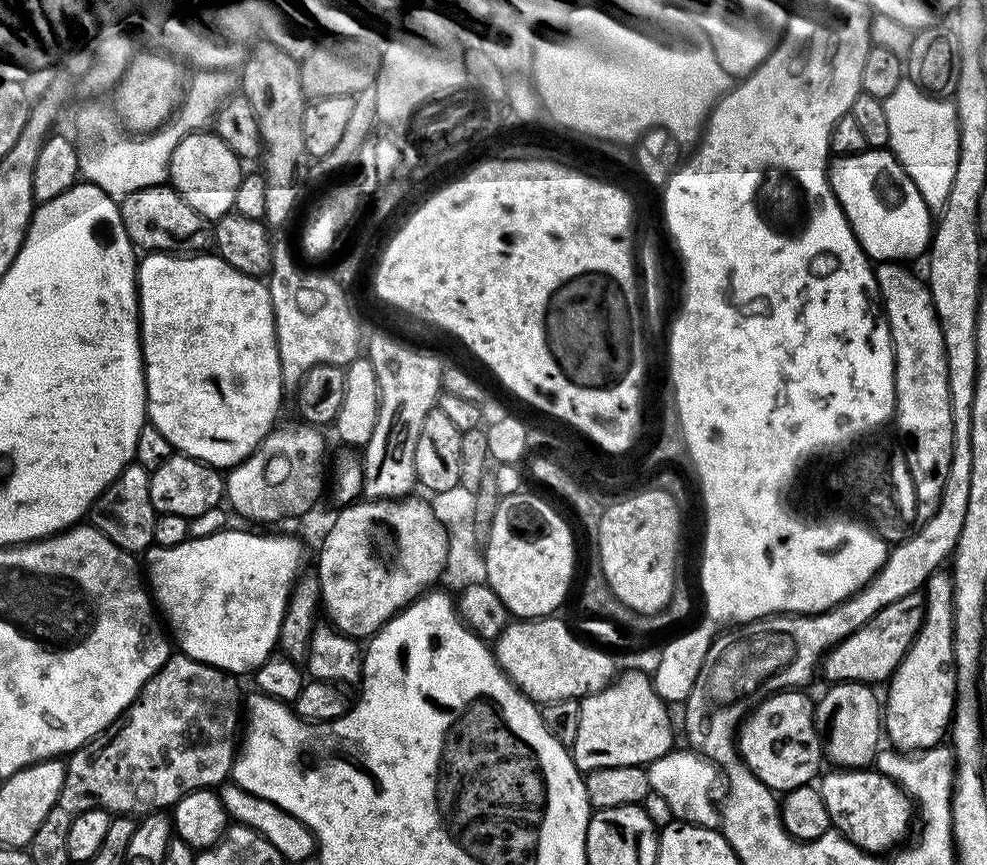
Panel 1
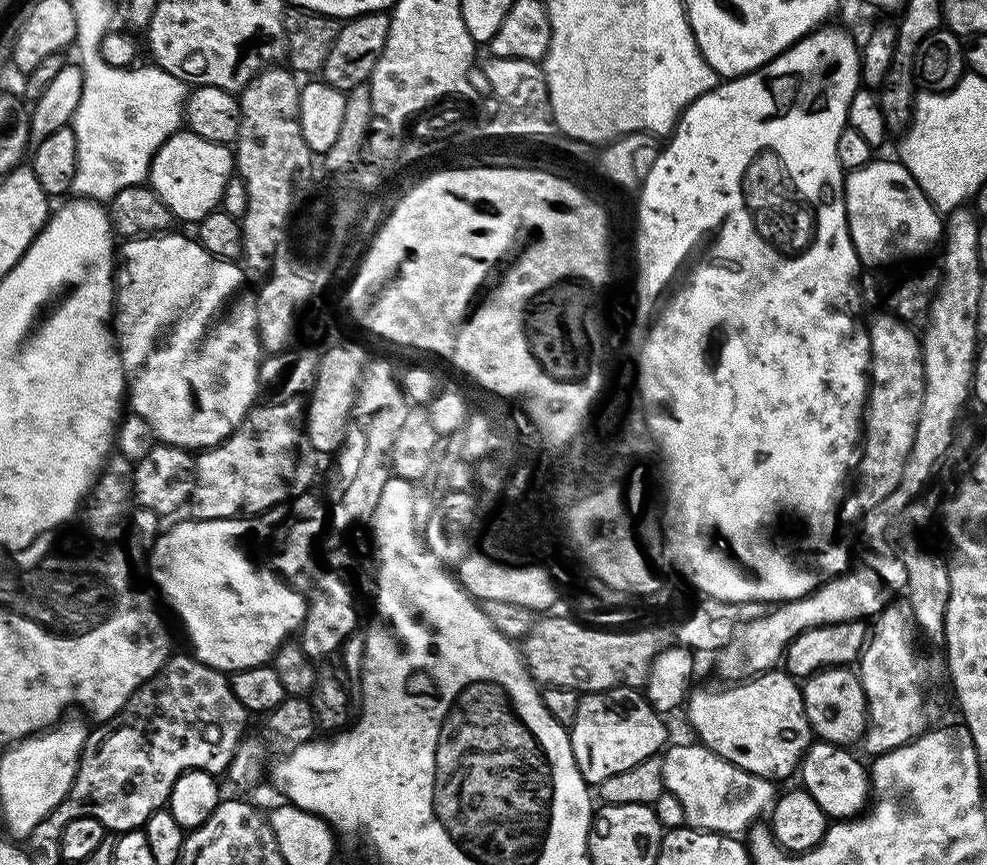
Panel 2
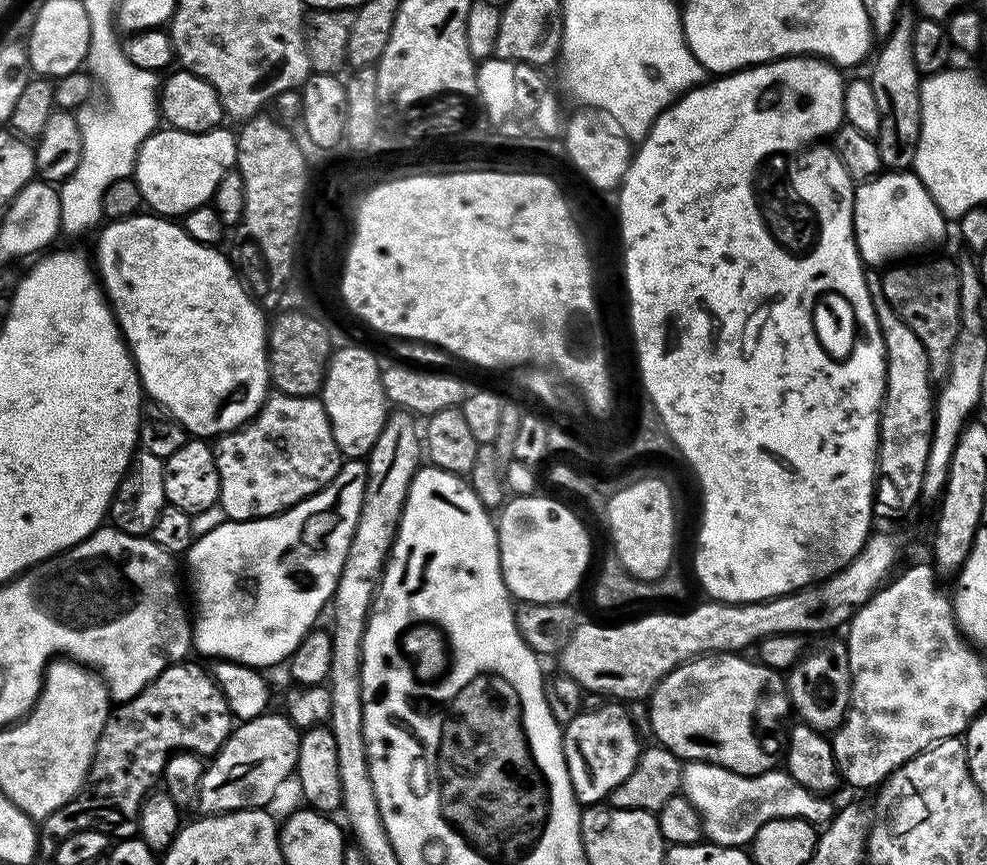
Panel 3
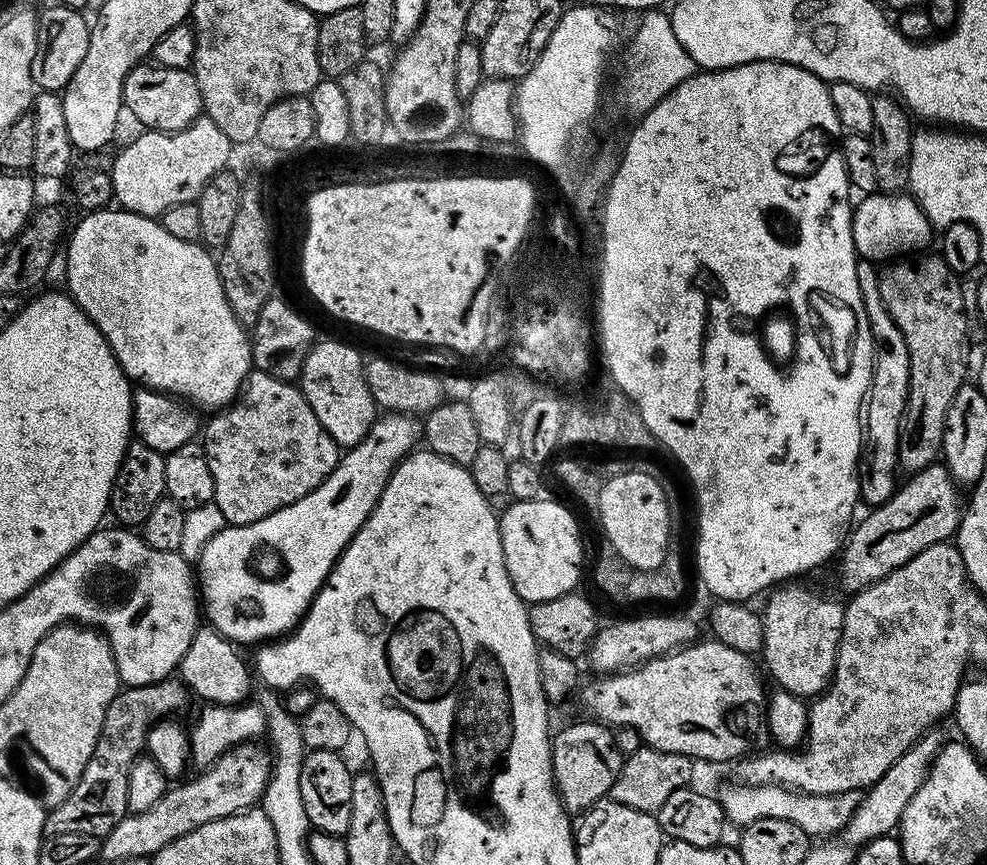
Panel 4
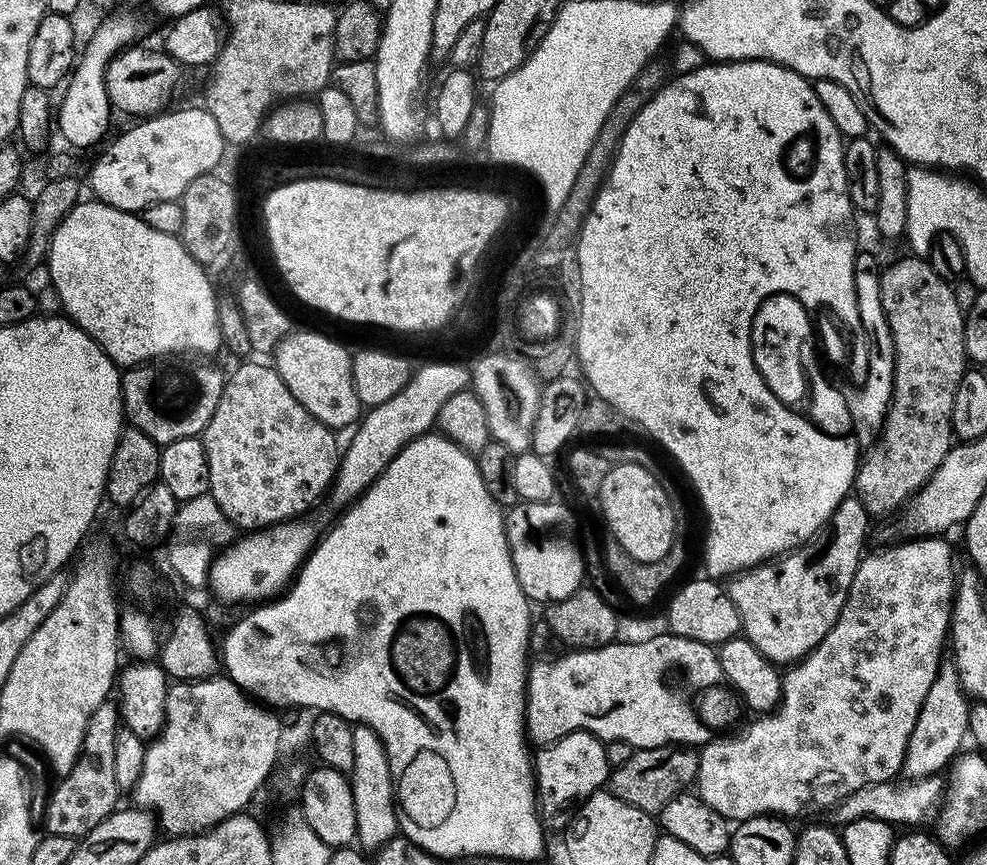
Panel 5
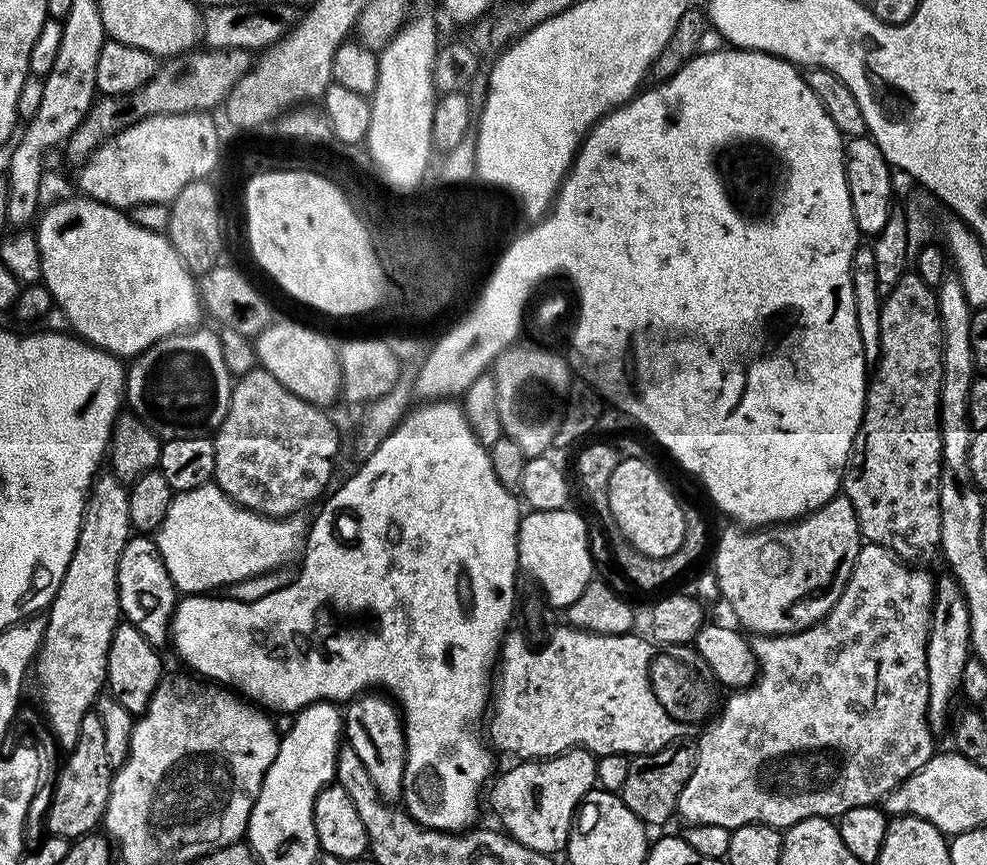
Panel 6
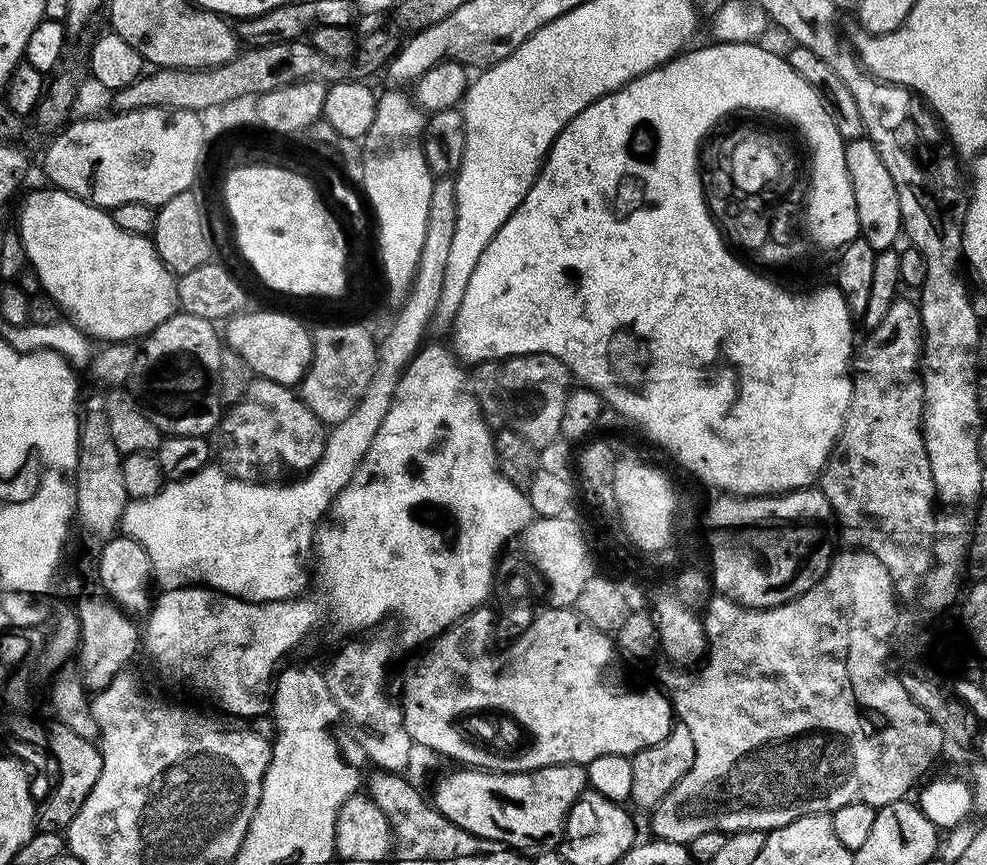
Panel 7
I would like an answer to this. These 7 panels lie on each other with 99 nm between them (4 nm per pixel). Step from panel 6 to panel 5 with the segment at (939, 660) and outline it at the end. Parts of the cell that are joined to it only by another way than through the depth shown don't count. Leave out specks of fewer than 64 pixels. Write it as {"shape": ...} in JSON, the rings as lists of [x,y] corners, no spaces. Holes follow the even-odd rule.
{"shape":[[[941,663],[938,674],[922,702],[922,710],[914,722],[914,730],[908,739],[902,769],[905,781],[924,780],[927,776],[943,773],[953,759],[961,755],[965,747],[964,740],[966,742],[966,737],[969,735],[969,705],[969,697],[960,686],[960,675],[956,672],[955,663]]]}

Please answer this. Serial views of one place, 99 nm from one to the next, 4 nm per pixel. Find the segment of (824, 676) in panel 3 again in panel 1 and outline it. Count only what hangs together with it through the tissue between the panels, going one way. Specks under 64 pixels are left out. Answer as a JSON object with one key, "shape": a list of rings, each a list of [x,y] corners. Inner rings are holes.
{"shape":[[[832,684],[824,692],[824,697],[814,704],[816,723],[822,729],[822,756],[829,765],[837,769],[868,768],[875,761],[882,744],[882,700],[876,697],[877,689],[870,684]]]}

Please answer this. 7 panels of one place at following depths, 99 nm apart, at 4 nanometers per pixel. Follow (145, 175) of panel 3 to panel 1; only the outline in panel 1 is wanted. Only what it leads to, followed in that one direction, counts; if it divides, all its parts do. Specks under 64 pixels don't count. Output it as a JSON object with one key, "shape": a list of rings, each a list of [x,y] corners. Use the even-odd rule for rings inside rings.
{"shape":[[[212,130],[191,131],[181,139],[169,160],[168,180],[178,195],[209,222],[233,211],[242,175],[242,161]]]}

